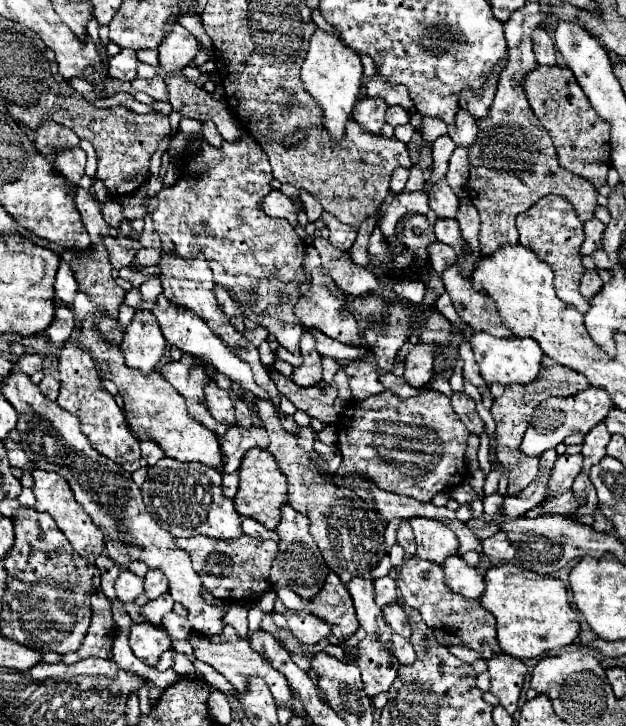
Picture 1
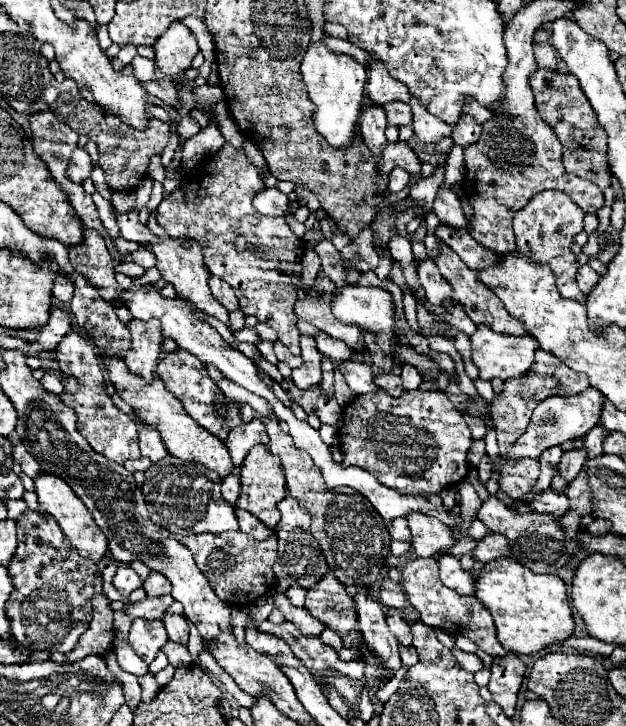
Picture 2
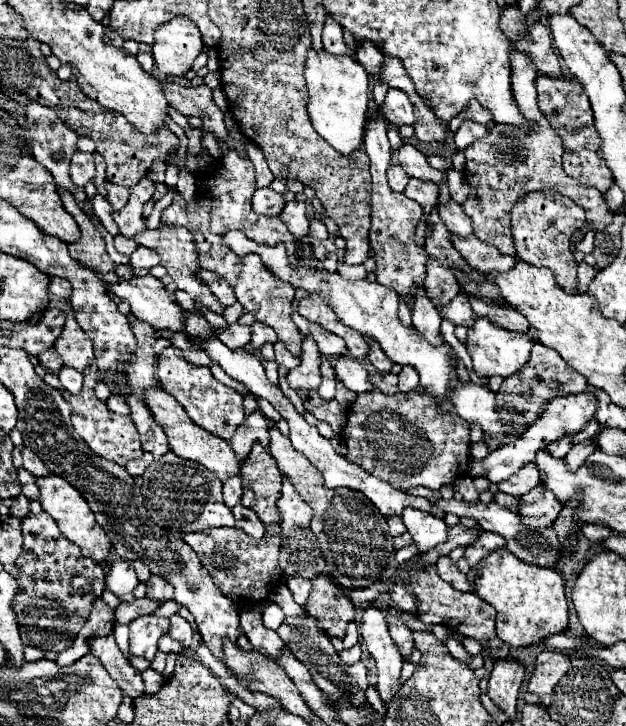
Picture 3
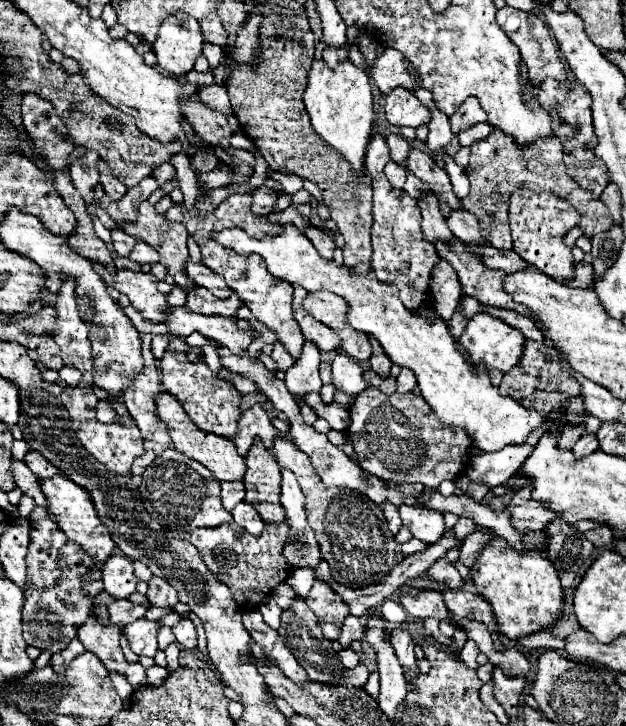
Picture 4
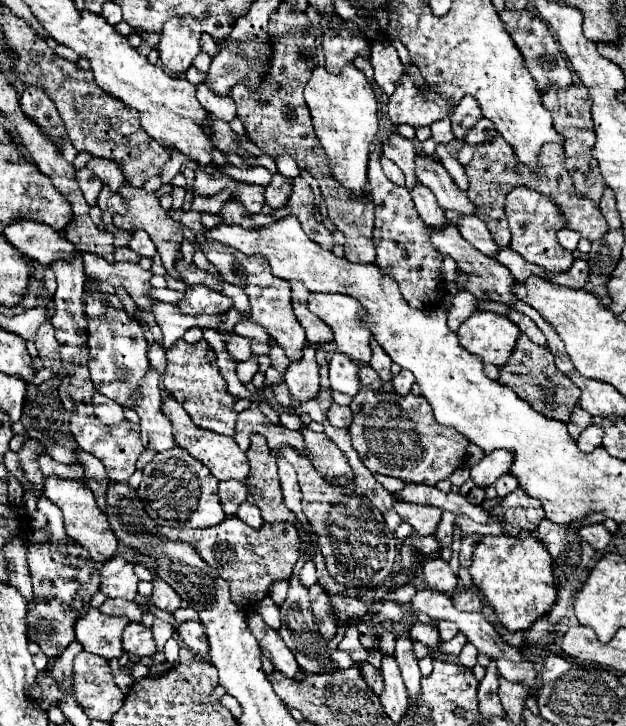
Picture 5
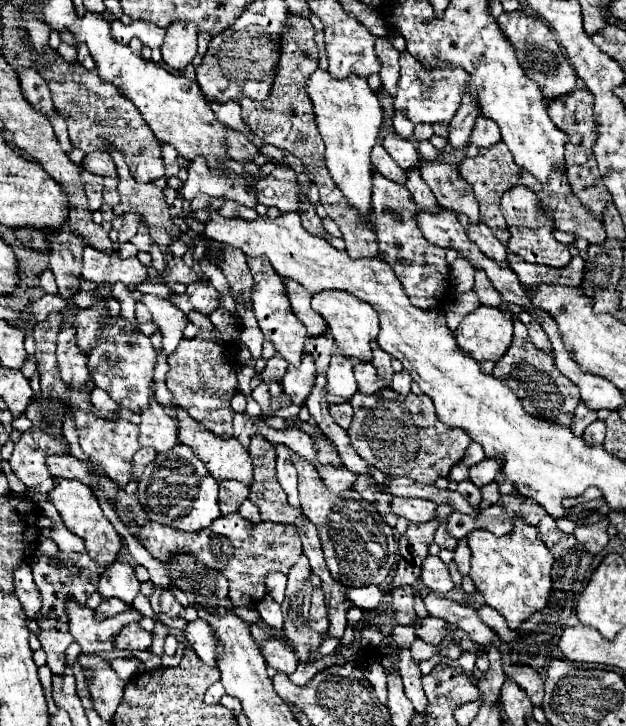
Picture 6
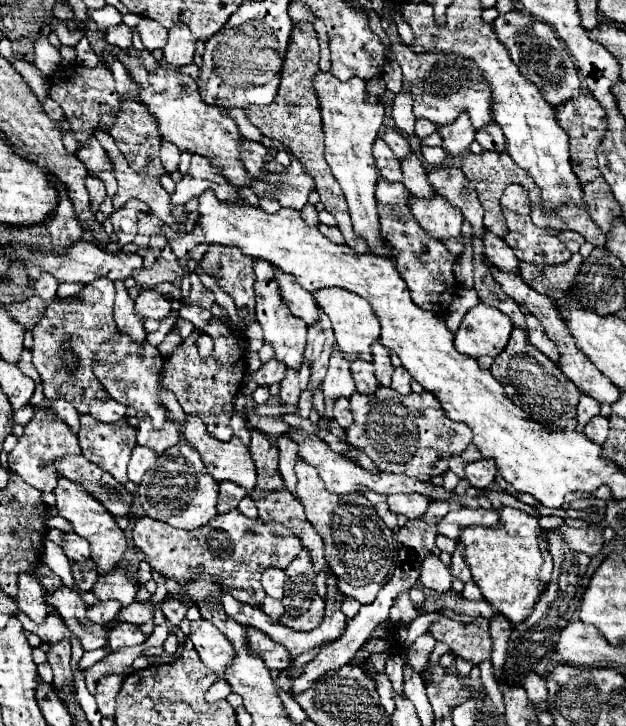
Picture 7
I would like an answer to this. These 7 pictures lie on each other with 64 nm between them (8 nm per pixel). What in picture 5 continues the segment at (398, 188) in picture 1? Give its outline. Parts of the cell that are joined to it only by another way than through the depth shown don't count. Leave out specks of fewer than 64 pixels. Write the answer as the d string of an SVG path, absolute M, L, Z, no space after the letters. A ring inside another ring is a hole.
M382 154L382 156L380 156L380 164L382 164L382 170L384 170L384 174L386 174L388 180L392 180L394 184L404 186L404 174L402 174L402 170L400 170L392 160L388 160L388 158Z

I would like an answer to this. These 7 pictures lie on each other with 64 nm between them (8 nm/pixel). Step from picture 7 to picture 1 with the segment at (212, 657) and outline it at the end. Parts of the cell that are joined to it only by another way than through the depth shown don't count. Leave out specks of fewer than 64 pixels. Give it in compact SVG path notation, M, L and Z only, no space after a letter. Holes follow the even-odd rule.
M168 612L164 618L162 618L162 626L166 628L168 636L172 640L188 640L190 636L190 626L186 624L186 620L174 612Z

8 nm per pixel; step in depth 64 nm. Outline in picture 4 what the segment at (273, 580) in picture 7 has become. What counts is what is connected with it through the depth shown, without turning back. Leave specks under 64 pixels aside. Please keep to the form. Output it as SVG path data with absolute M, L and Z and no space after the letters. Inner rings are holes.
M278 584L274 590L272 590L272 594L270 594L270 598L280 606L280 608L288 608L290 604L292 604L292 598L294 598L294 590L292 590L292 586L290 584Z

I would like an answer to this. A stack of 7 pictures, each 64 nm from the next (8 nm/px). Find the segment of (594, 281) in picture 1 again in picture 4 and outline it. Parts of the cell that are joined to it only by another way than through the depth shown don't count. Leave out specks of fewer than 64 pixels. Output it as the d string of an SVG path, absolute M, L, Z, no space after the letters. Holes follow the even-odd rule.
M584 260L580 264L576 264L576 270L574 270L574 278L570 280L564 280L566 286L572 286L572 288L588 288L590 282L592 282L592 266L584 264Z

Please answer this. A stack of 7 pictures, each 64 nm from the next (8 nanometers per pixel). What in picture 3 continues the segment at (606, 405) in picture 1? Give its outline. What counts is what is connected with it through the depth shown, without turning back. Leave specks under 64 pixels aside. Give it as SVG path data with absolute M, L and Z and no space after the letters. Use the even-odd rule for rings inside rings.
M590 392L572 394L568 398L554 398L552 402L546 404L546 408L538 416L538 420L532 424L532 428L528 428L528 432L524 432L524 436L520 440L516 440L514 444L500 446L498 450L490 452L484 460L470 460L468 476L472 476L472 478L486 476L490 480L490 484L500 484L502 480L506 480L512 474L516 474L524 464L532 462L534 454L538 450L542 450L546 444L562 438L564 434L580 432L594 418L594 412L596 412L596 400L594 400L594 396Z

